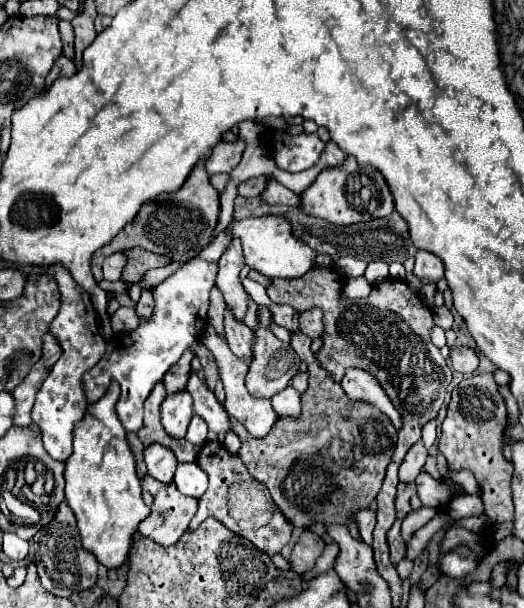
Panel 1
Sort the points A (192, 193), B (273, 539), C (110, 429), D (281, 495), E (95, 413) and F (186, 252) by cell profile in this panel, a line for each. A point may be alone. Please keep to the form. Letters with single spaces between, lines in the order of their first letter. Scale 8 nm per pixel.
A F
B
C E
D

